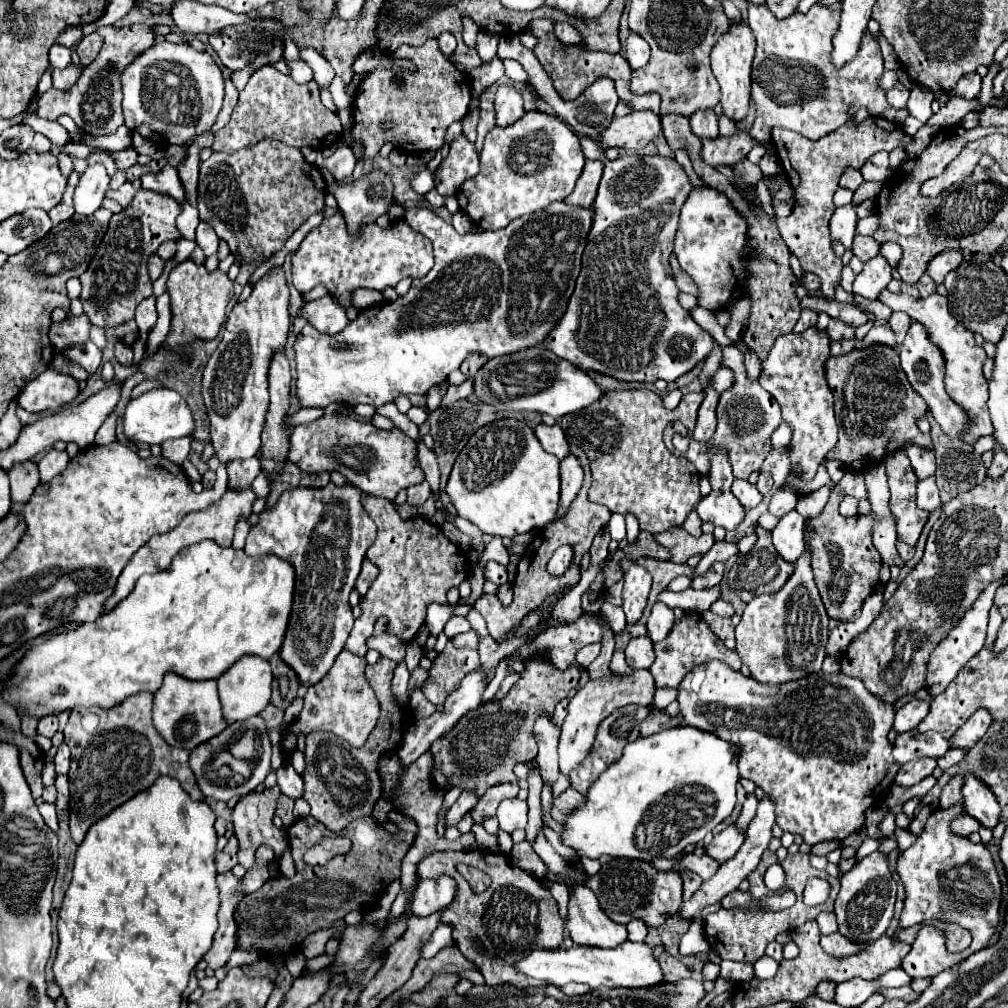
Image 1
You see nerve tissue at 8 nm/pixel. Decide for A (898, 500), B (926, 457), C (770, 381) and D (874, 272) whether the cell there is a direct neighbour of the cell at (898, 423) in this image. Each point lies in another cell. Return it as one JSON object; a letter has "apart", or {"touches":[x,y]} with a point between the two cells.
{"A":{"touches":[892,452]},"B":{"touches":[916,445]},"C":{"touches":[833,406]},"D":"apart"}

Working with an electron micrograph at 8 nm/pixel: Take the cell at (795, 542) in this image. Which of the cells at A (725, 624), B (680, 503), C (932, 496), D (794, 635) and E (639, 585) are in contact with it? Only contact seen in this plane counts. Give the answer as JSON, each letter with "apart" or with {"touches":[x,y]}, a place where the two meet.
{"A":"apart","B":"apart","C":"apart","D":{"touches":[802,553]},"E":"apart"}

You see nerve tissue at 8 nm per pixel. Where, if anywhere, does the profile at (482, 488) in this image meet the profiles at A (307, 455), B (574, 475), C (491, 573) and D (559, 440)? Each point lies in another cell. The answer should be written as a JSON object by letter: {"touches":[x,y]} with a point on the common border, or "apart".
{"A":"apart","B":{"touches":[559,490]},"C":"apart","D":{"touches":[543,447]}}

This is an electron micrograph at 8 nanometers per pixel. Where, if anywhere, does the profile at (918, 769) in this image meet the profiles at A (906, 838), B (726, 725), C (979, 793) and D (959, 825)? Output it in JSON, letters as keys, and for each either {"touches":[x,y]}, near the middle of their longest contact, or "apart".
{"A":"apart","B":{"touches":[895,775]},"C":"apart","D":"apart"}

